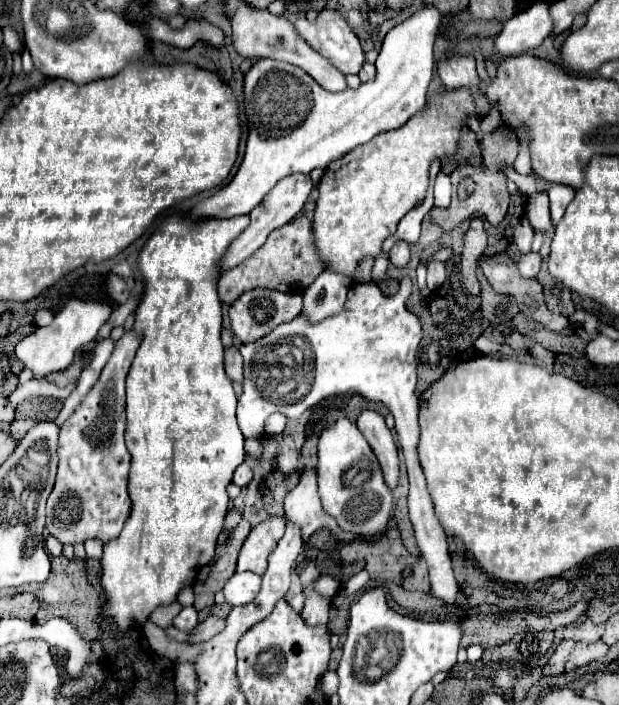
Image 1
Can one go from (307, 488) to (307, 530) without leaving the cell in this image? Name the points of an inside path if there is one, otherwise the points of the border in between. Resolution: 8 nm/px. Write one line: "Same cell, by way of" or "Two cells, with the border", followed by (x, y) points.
Same cell, by way of (312, 527)

